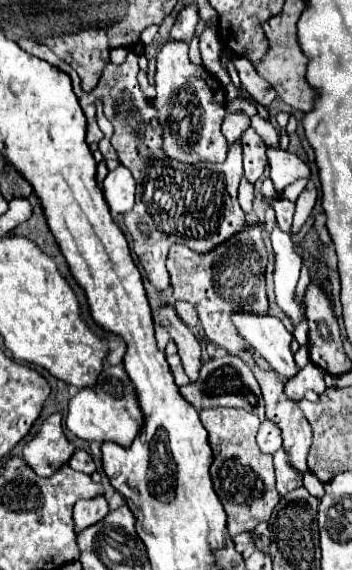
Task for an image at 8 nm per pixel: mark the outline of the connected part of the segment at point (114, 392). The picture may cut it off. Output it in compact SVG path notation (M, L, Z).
M109 366L109 382L99 382L95 390L83 388L75 398L69 402L67 414L67 428L81 440L95 440L95 442L115 442L123 448L133 444L133 438L139 434L143 424L143 410L139 406L137 390L129 380L123 366Z

